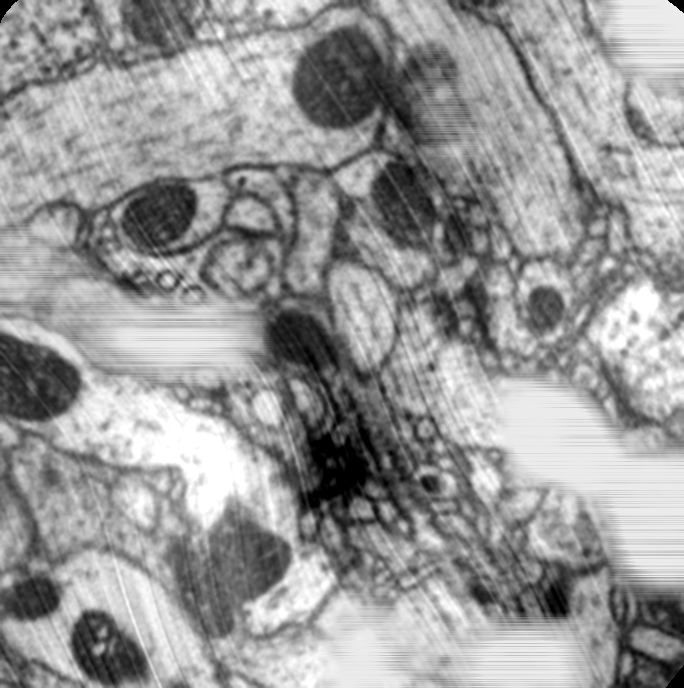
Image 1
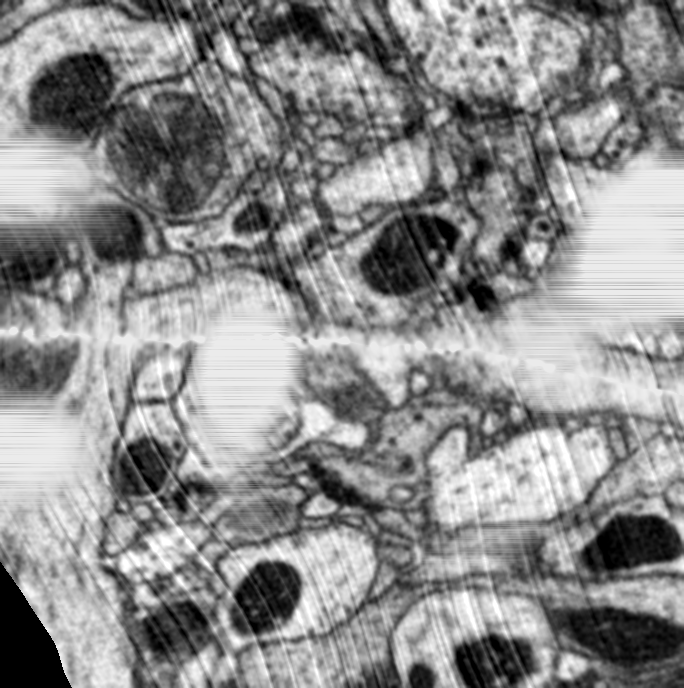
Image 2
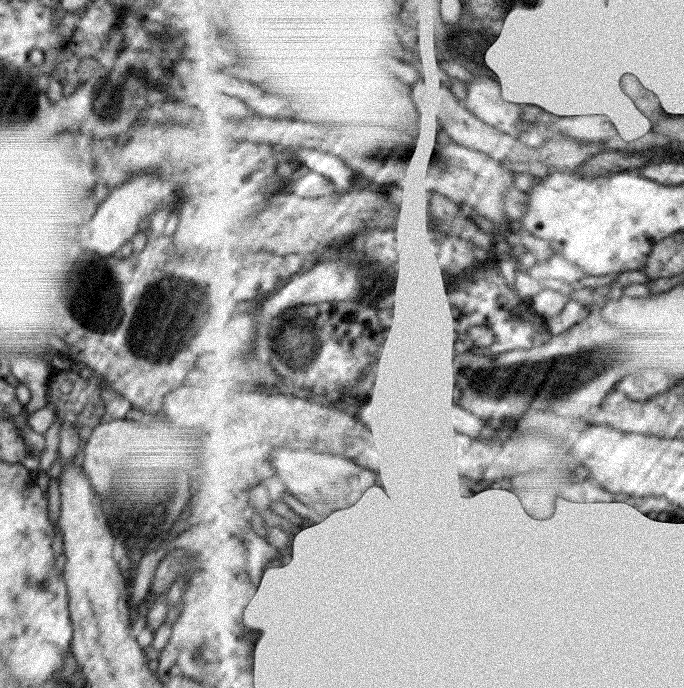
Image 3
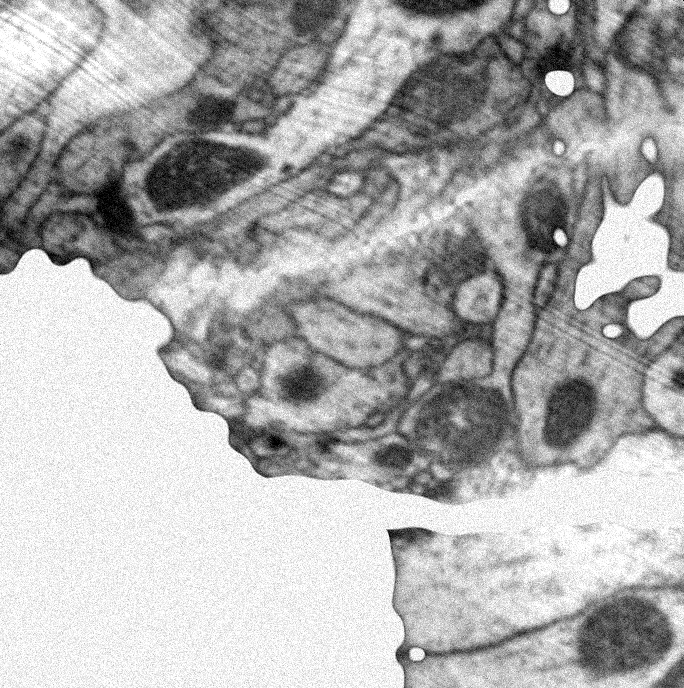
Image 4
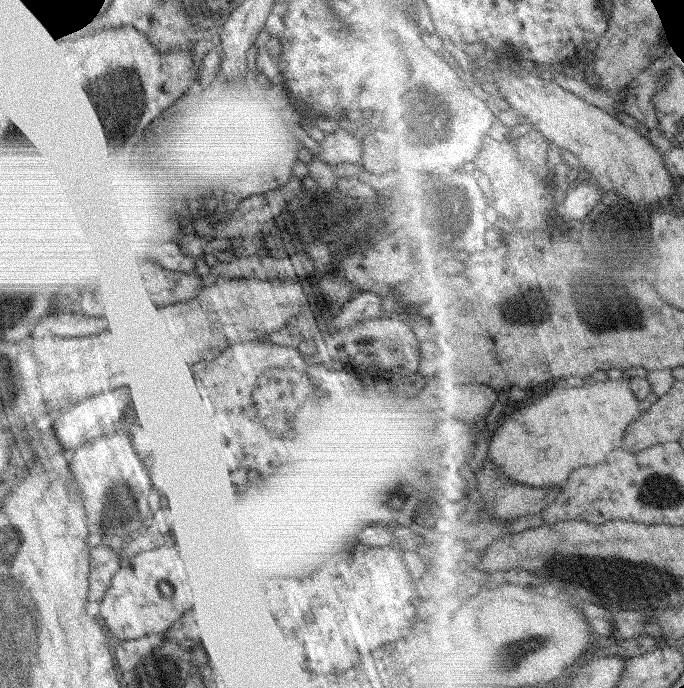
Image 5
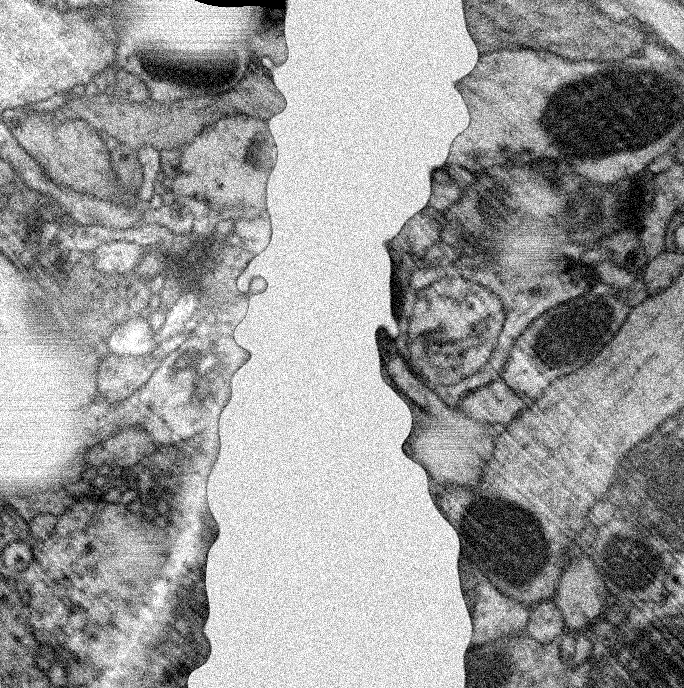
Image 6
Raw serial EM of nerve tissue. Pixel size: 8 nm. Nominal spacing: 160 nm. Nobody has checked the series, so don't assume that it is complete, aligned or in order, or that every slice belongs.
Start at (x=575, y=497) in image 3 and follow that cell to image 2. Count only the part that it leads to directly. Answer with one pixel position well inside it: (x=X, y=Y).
(x=166, y=270)

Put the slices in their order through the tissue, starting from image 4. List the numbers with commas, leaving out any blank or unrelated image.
4, 1, 6, 2, 5, 3

